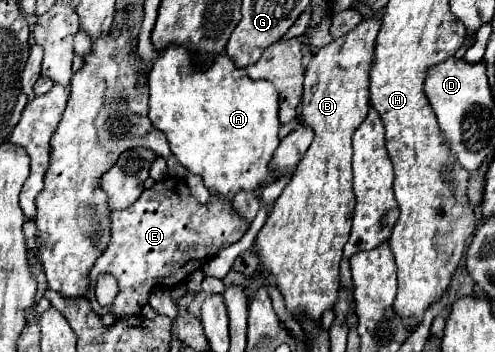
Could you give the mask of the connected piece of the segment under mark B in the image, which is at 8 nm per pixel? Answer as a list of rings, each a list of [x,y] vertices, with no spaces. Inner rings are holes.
[[[380,17],[362,19],[350,33],[320,47],[310,59],[300,121],[314,131],[314,141],[256,237],[258,259],[276,277],[286,309],[292,315],[304,311],[312,321],[332,309],[338,297],[340,259],[354,213],[350,139],[370,111],[370,67],[380,23]]]

